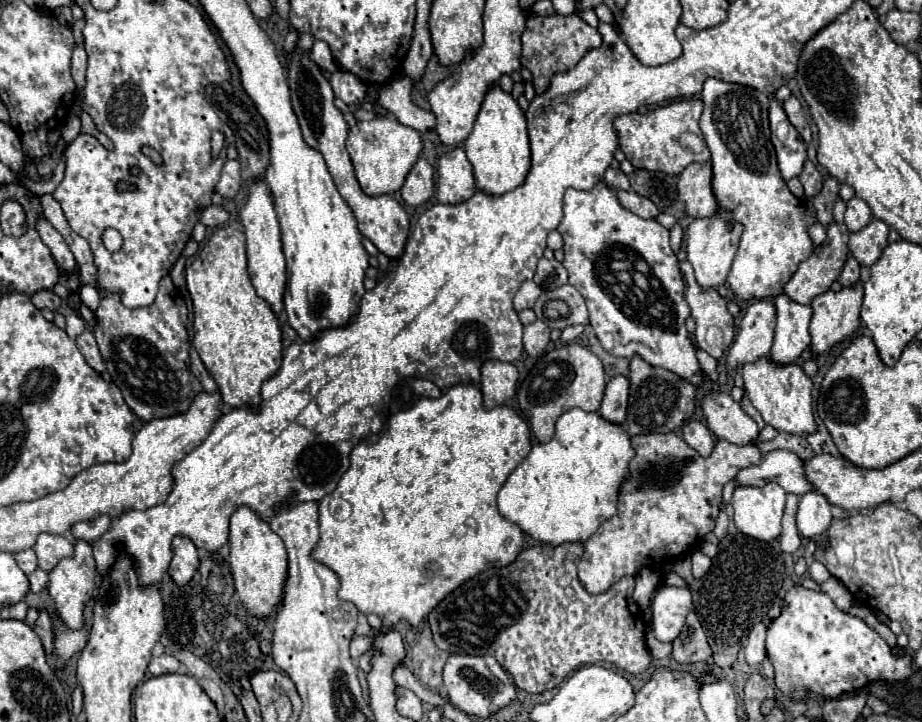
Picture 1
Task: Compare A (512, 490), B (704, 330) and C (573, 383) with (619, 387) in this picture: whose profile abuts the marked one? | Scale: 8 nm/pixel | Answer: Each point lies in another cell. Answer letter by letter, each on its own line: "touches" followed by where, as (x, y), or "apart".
A: touches (608, 421)
B: apart
C: touches (603, 394)

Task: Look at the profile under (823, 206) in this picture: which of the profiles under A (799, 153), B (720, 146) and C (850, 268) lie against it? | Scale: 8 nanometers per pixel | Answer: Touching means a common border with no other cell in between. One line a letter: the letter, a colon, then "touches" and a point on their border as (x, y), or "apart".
A: apart
B: touches (814, 209)
C: apart

